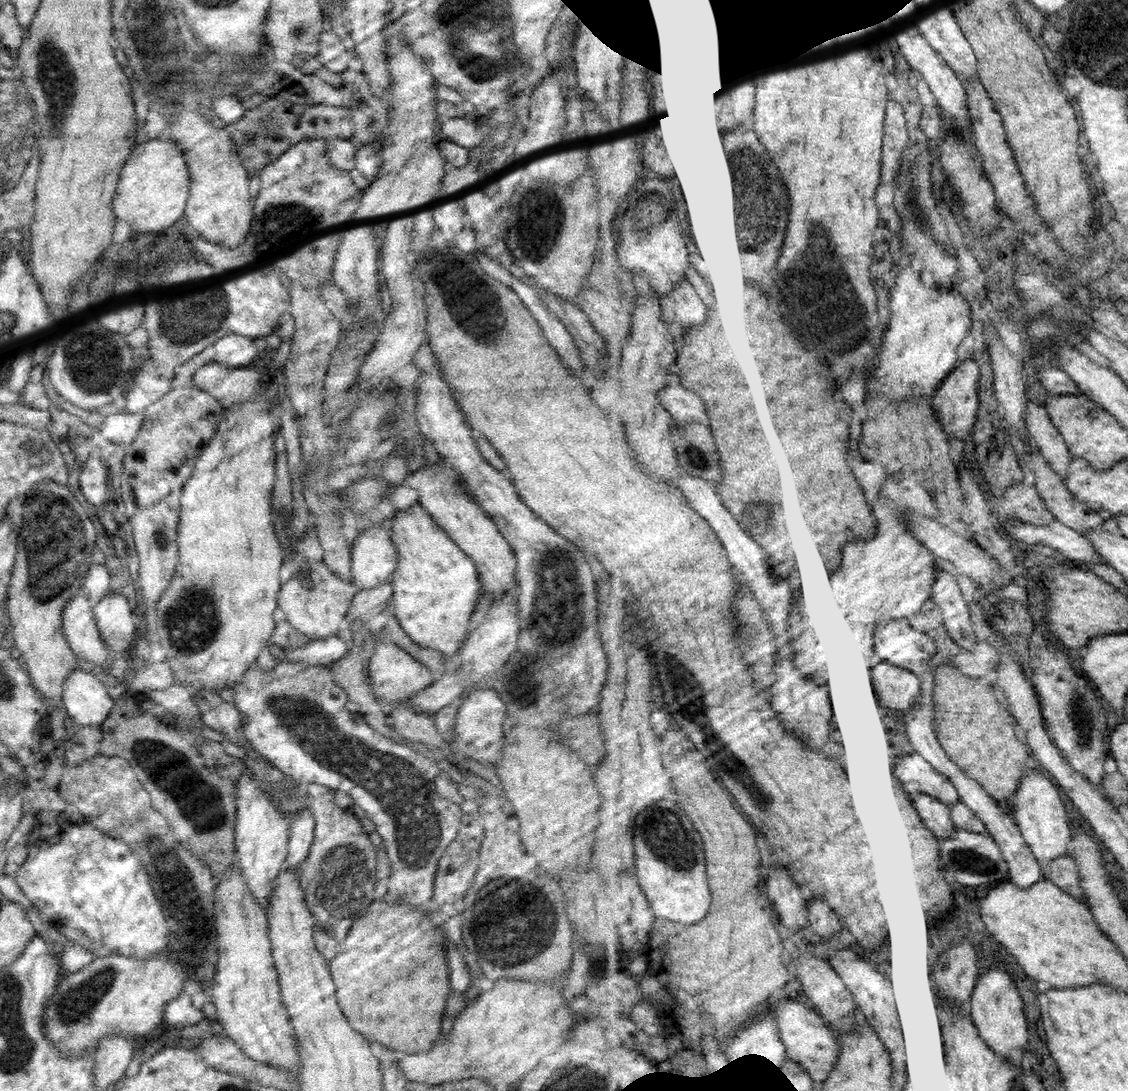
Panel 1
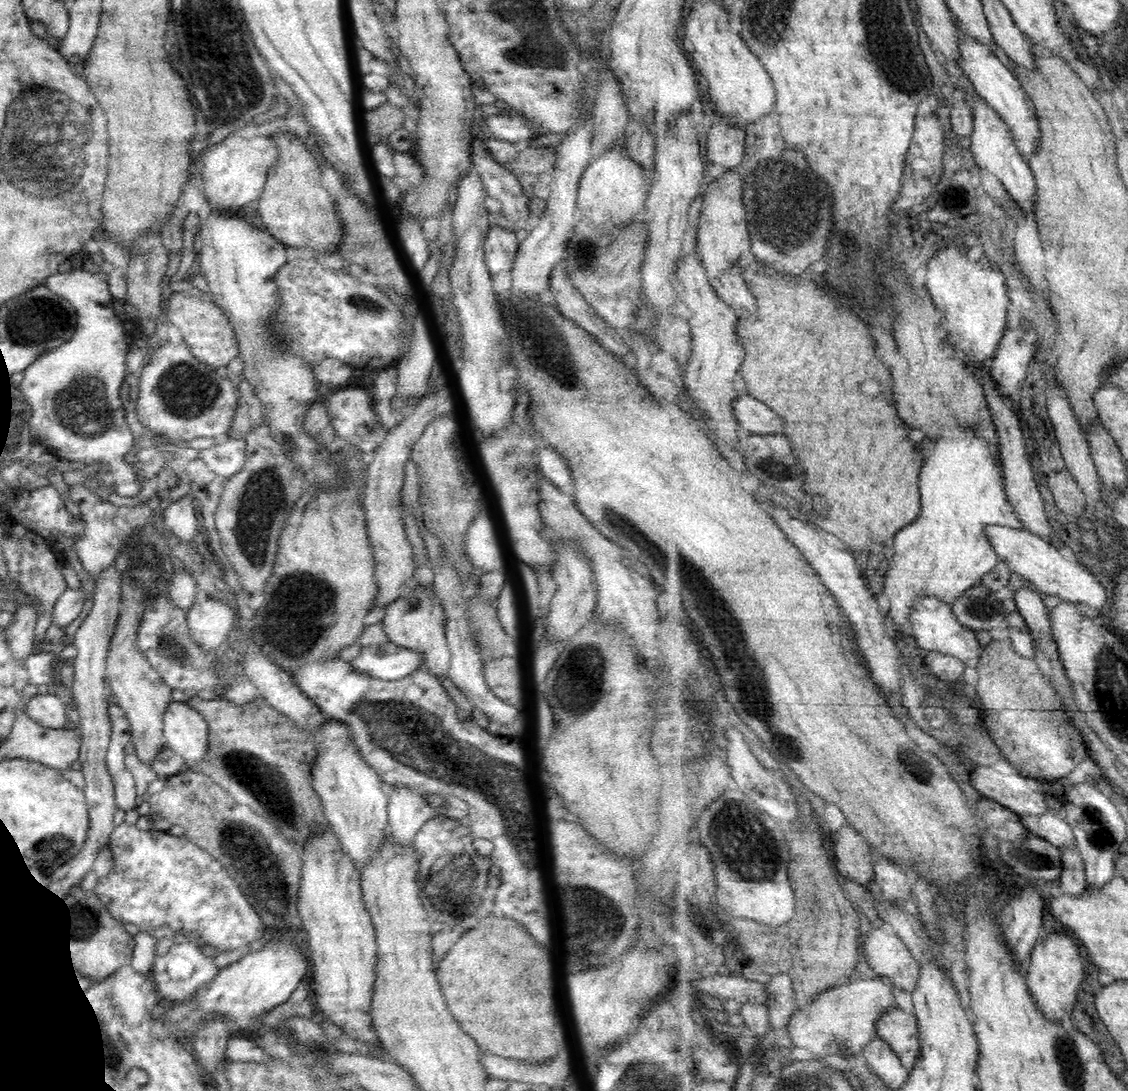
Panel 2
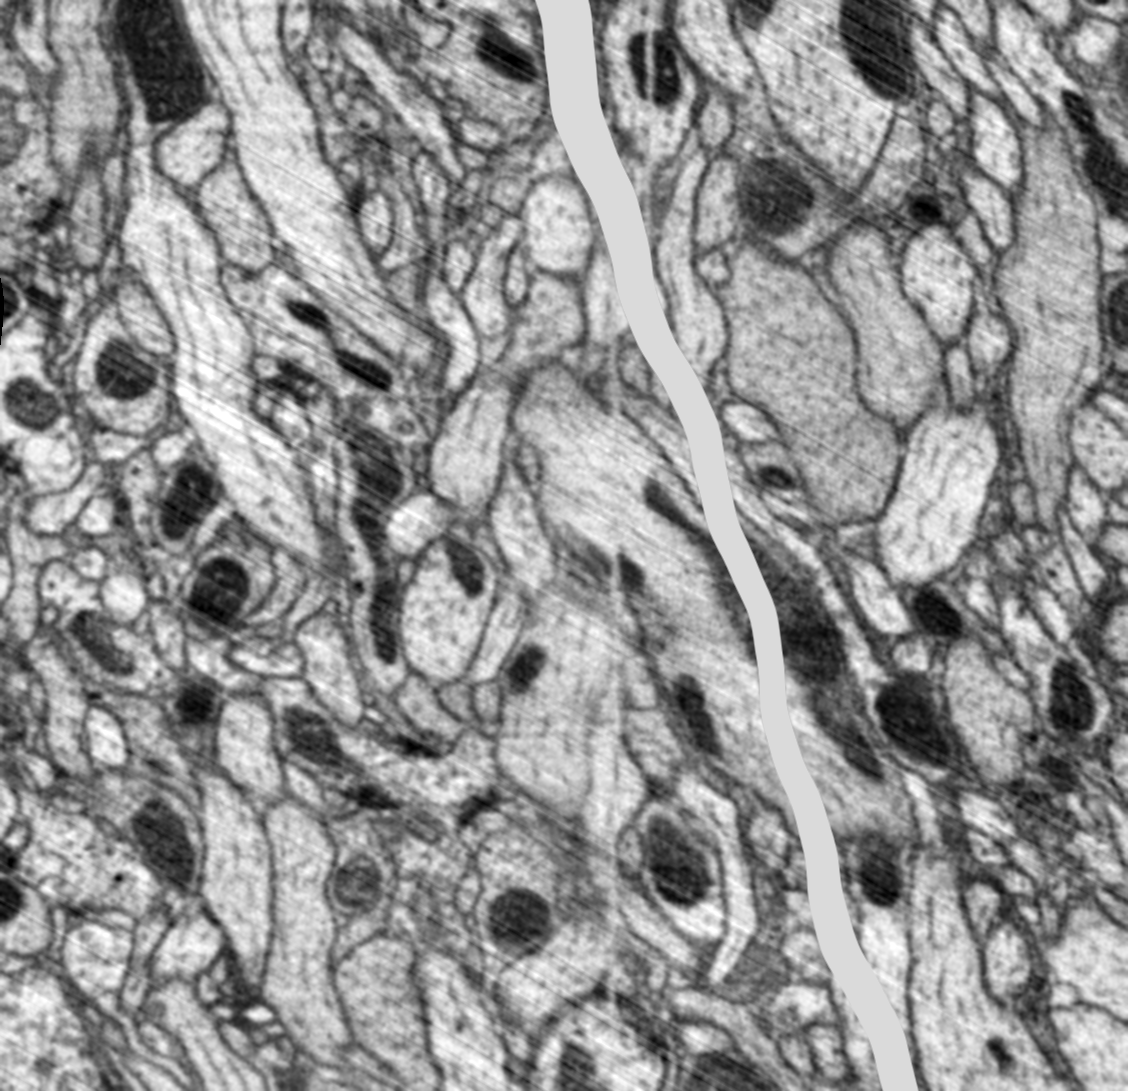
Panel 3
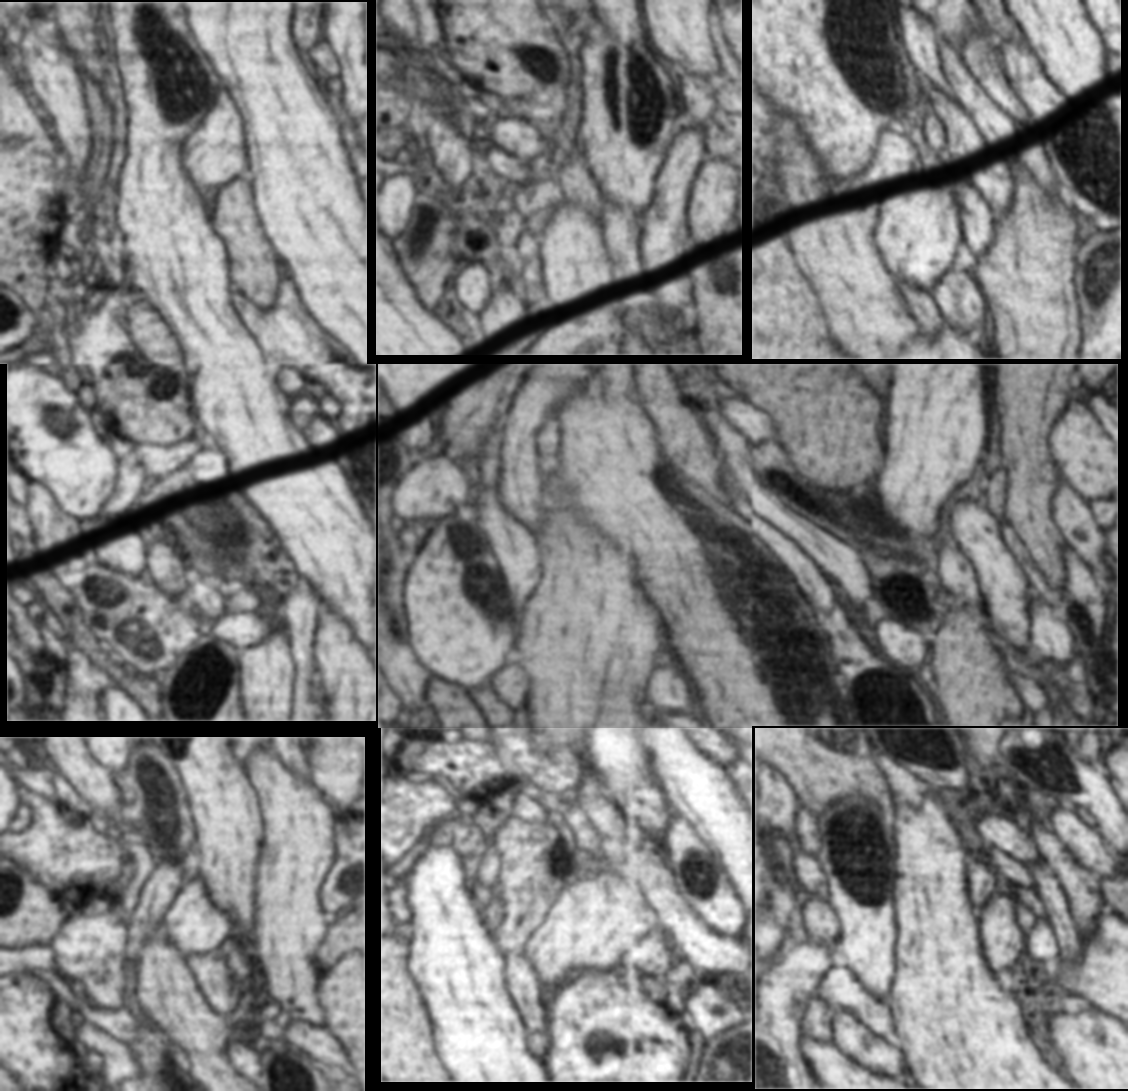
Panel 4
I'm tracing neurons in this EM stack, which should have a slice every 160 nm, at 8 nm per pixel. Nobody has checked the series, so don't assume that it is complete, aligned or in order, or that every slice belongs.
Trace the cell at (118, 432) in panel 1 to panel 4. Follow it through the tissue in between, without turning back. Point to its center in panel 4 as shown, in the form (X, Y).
(209, 466)

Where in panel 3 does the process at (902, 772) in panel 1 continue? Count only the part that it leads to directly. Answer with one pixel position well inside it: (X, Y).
(976, 809)

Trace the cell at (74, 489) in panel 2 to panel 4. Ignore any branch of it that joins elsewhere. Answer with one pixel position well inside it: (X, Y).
(130, 475)

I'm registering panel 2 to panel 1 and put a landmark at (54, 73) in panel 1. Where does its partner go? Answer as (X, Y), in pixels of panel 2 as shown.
(115, 79)

